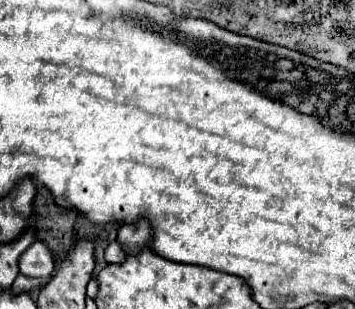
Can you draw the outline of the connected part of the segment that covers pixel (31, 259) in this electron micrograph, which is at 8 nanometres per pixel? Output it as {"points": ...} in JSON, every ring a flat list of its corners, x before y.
{"points":[[35,240,19,258,19,272,25,276,47,280,53,274,53,270,55,270,55,262,45,242]]}

